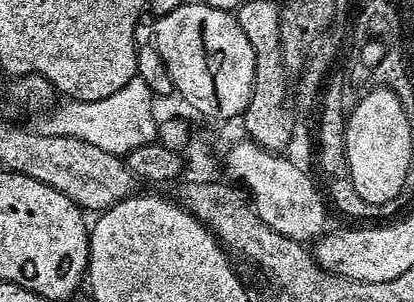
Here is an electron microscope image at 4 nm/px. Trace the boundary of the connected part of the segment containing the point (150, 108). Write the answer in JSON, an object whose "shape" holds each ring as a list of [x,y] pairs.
{"shape":[[[138,76],[129,80],[125,88],[117,88],[113,96],[105,96],[105,100],[92,102],[68,101],[67,123],[61,126],[61,133],[85,140],[89,144],[97,144],[97,148],[105,148],[105,152],[126,156],[133,148],[141,148],[145,144],[156,141],[157,113],[156,99],[149,92],[145,80]]]}

